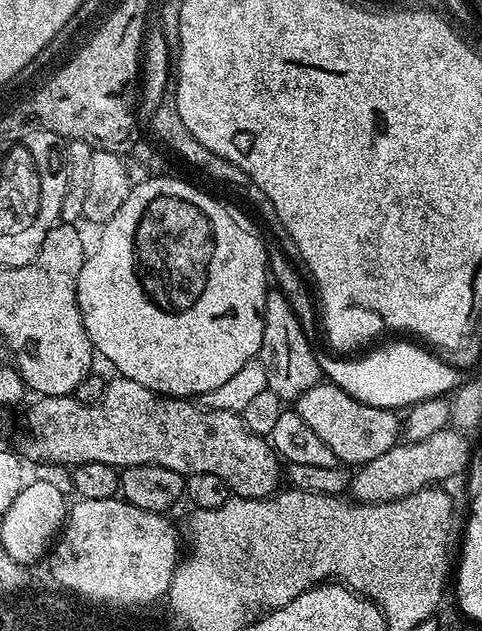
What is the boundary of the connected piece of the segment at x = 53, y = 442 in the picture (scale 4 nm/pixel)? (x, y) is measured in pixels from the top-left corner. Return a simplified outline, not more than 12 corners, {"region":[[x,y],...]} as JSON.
{"region":[[110,378],[28,404],[26,460],[215,473],[267,499],[283,463],[238,412]]}

